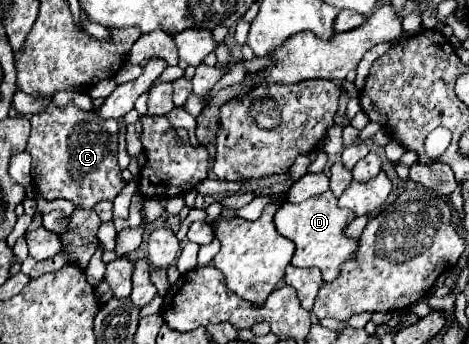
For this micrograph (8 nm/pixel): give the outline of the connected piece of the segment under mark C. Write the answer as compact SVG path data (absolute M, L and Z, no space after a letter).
M75 106L45 108L47 112L31 116L31 136L25 152L33 158L31 178L45 200L63 198L77 208L93 208L97 202L115 200L125 188L121 168L117 164L117 132L115 120L103 120L93 112L83 112Z

